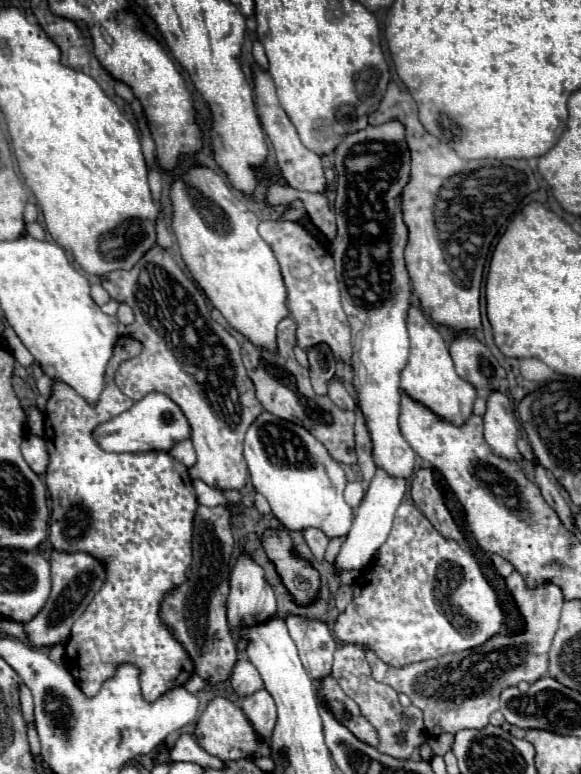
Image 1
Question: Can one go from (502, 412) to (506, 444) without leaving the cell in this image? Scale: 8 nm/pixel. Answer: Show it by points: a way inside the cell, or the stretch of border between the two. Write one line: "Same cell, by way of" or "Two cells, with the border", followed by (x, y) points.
Same cell, by way of (512, 428)

